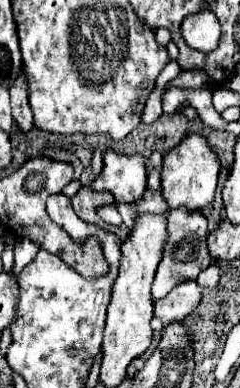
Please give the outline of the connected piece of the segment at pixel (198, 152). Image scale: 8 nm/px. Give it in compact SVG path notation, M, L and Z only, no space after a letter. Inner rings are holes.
M189 135L177 149L171 149L163 157L163 171L161 171L161 183L163 183L163 197L169 201L169 207L189 207L189 209L203 209L207 207L217 189L219 179L219 159L213 153L213 149L207 145L207 139L201 135Z

